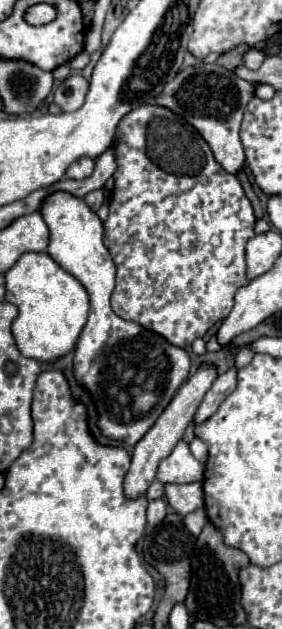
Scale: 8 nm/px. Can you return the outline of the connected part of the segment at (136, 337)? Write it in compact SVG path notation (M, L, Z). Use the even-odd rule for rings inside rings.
M62 190L52 192L42 200L40 214L50 230L46 252L68 274L80 280L90 296L90 316L74 352L76 380L92 392L100 414L100 428L102 422L106 422L106 436L126 444L136 444L168 406L180 384L188 378L190 356L162 336L112 312L110 294L114 290L116 266L102 242L102 222L96 212L88 208L84 198Z

